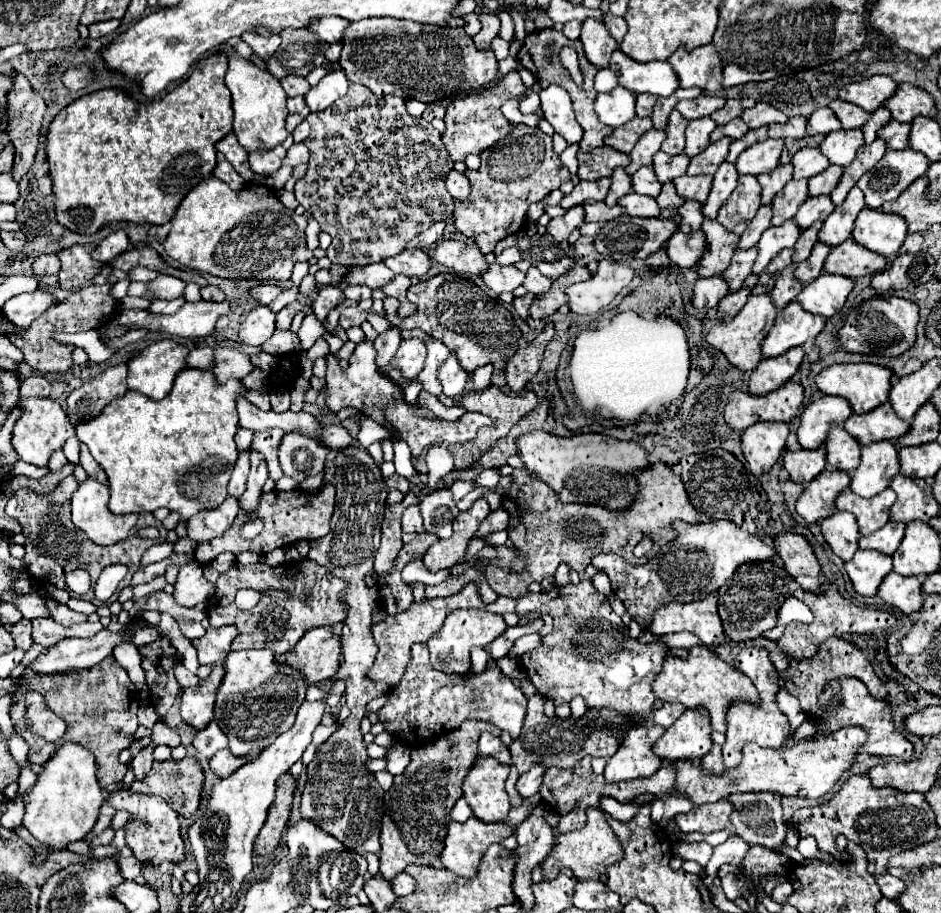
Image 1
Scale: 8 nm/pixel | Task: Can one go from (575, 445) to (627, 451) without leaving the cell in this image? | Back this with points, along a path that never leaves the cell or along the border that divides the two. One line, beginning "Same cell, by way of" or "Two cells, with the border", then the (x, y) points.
Same cell, by way of (601, 452)

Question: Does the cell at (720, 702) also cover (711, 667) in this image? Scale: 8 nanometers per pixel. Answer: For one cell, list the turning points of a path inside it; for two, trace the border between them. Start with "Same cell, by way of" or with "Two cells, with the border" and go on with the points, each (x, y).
Same cell, by way of (709, 684)

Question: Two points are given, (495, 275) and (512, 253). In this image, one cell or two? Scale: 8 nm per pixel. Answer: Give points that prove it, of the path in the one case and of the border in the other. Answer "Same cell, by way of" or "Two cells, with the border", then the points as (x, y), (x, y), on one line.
Two cells, with the border (496, 262), (502, 264), (503, 266), (514, 265)

